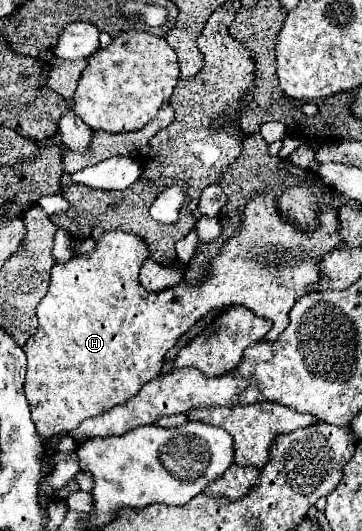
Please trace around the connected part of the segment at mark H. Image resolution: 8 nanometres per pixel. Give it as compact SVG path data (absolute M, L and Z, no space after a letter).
M261 193L257 199L247 203L245 221L239 233L235 233L235 237L225 243L225 251L213 259L205 283L197 283L197 287L193 287L183 279L177 287L171 287L163 293L151 293L141 287L139 267L149 257L149 249L145 241L125 231L105 233L91 255L73 257L65 265L55 265L51 269L49 291L37 305L37 333L23 345L27 355L25 395L39 435L49 437L69 433L81 421L129 401L145 383L159 375L163 357L177 343L177 339L213 309L227 305L249 307L255 315L263 315L265 319L273 321L265 341L275 341L289 325L293 303L319 279L317 265L321 257L341 243L337 211L321 209L319 221L321 225L317 231L303 233L277 213L277 201L273 193Z

